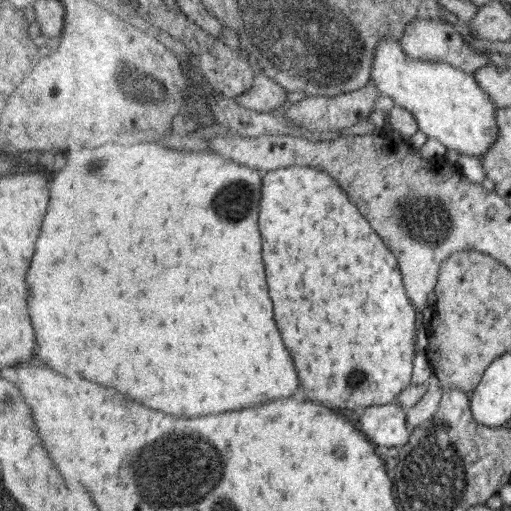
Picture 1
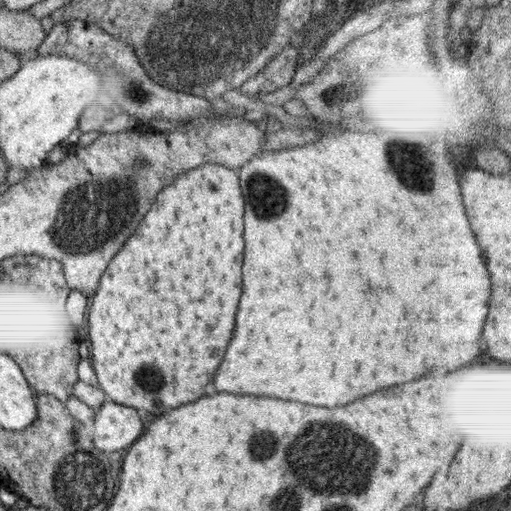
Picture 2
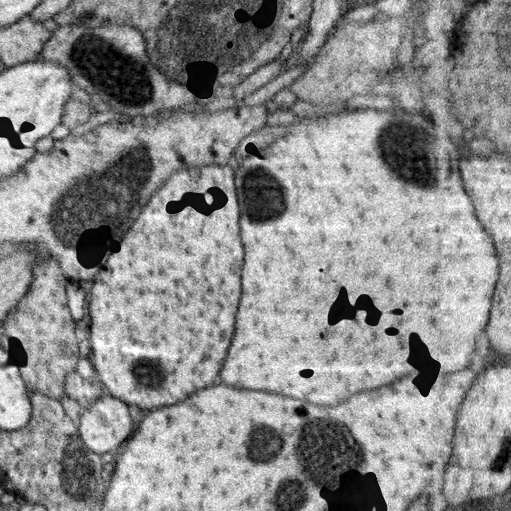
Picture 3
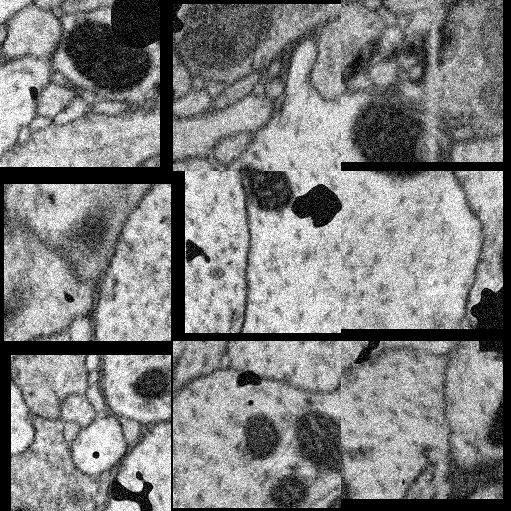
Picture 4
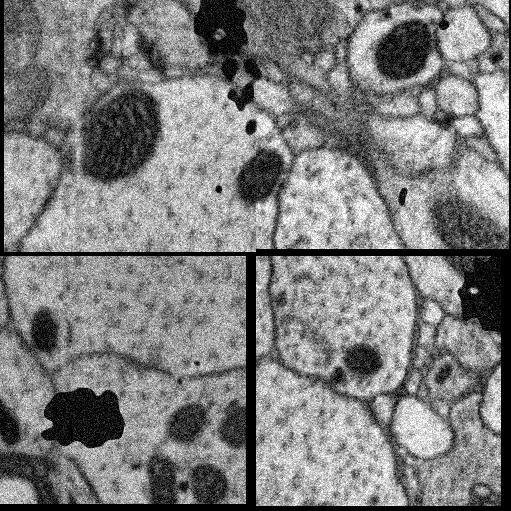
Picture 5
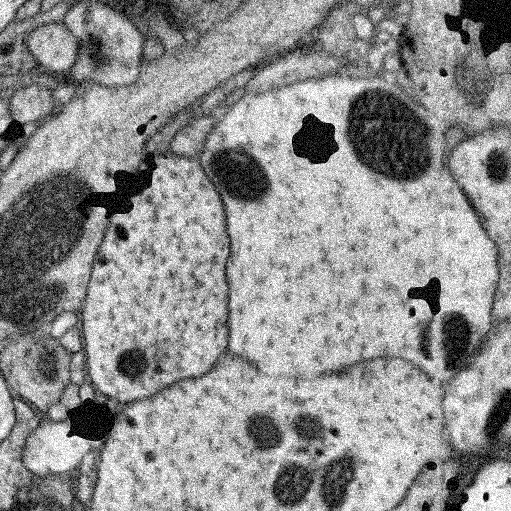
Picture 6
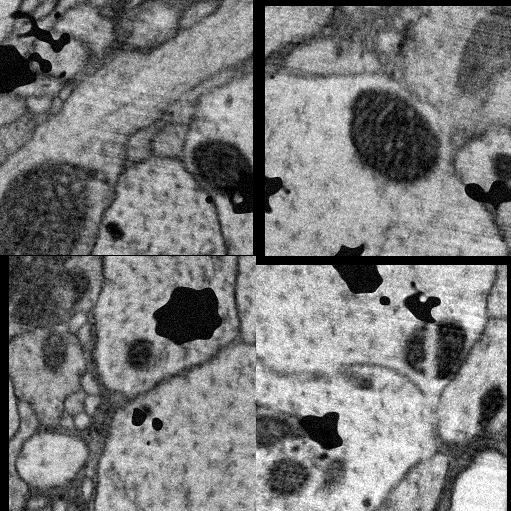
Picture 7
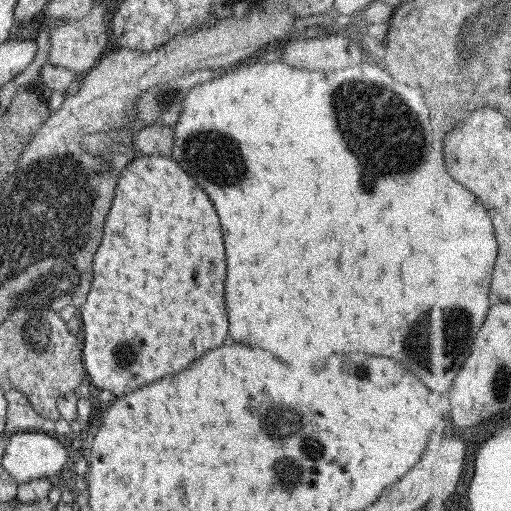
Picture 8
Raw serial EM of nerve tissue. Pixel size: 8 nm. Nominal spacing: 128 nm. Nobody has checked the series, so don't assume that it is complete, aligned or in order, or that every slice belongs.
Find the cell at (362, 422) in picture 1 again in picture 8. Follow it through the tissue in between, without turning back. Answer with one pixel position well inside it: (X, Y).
(30, 456)

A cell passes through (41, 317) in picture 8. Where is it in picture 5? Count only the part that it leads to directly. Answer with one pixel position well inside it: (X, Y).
(445, 380)

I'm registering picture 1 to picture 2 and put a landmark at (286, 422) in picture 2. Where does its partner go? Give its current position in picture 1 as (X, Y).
(224, 425)

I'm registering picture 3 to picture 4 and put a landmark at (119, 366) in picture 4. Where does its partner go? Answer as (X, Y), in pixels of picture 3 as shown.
(107, 344)

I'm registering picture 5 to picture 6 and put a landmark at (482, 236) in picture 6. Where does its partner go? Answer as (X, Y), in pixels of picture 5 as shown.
(31, 232)

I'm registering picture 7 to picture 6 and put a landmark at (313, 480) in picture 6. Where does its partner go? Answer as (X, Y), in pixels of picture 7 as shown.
(311, 478)

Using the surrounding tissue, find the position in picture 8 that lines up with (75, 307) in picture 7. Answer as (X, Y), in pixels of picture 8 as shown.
(63, 306)

